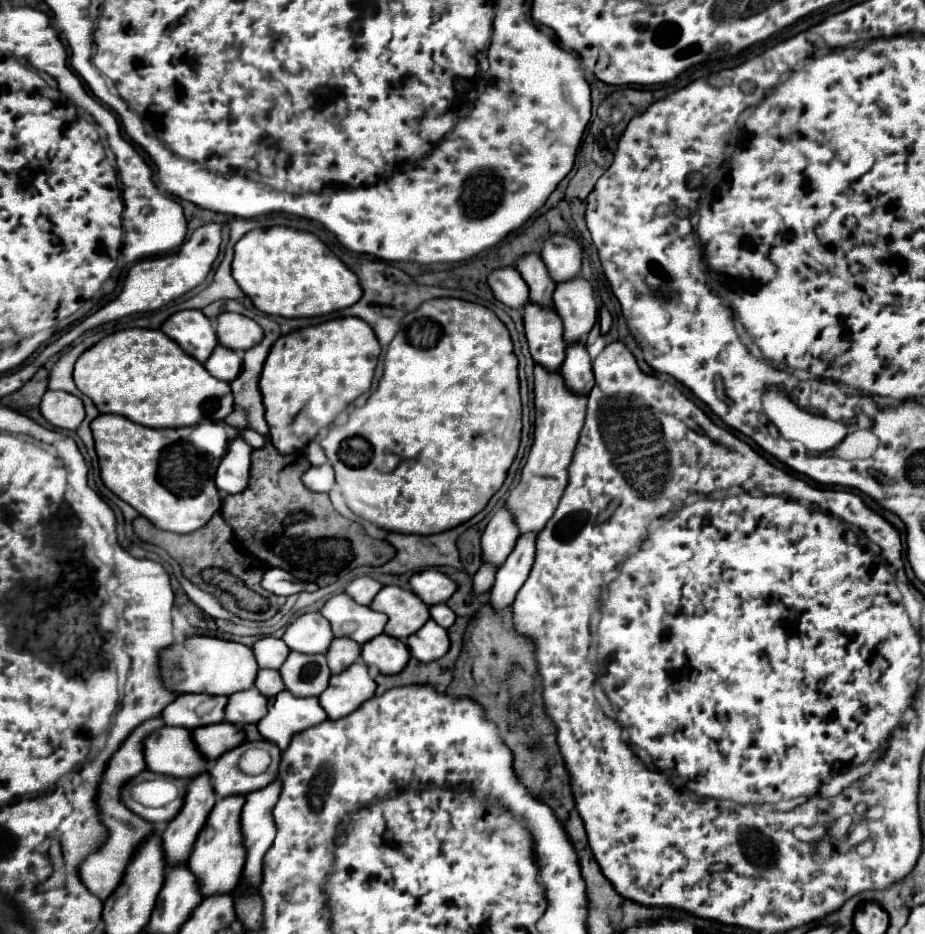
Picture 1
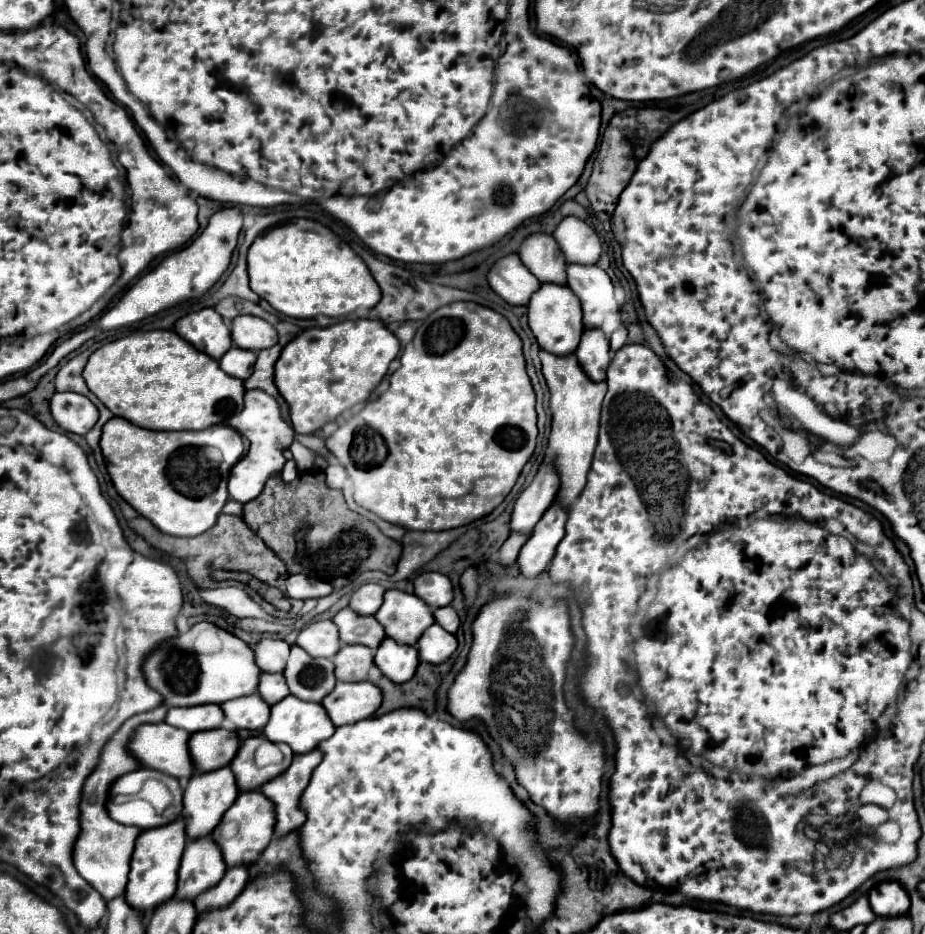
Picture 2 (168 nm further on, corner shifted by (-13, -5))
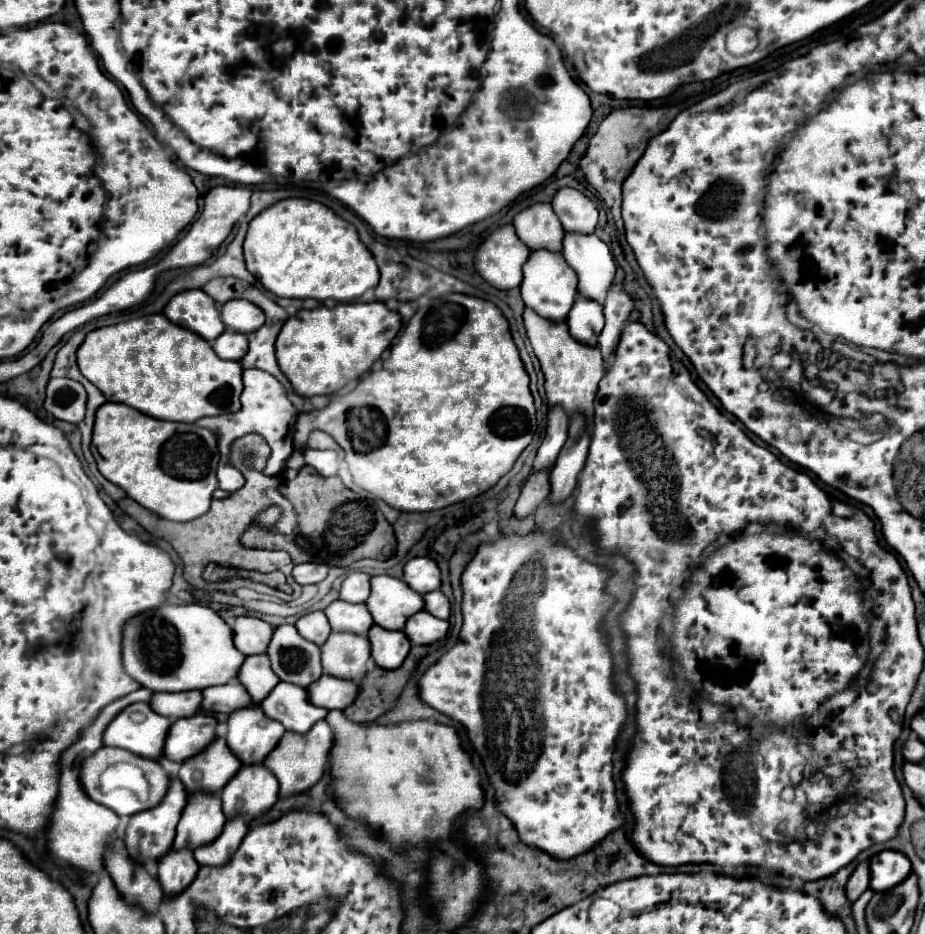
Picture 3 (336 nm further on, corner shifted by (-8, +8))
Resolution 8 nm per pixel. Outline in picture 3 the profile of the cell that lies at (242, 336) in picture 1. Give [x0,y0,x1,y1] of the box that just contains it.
[220,298,264,334]

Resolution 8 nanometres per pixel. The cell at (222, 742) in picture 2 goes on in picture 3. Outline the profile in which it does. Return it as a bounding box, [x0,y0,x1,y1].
[164,714,216,762]

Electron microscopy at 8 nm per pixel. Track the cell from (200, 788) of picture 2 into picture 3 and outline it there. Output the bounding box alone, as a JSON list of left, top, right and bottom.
[178,738,242,794]

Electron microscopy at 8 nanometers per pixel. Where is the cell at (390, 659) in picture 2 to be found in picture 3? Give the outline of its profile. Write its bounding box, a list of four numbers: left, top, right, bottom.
[368,626,410,670]

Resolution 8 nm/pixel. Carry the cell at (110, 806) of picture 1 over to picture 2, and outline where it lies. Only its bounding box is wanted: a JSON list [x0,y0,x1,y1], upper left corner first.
[73,705,167,901]

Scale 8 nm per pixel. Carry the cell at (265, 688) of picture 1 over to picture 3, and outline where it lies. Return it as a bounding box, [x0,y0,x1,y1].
[238,654,280,702]

